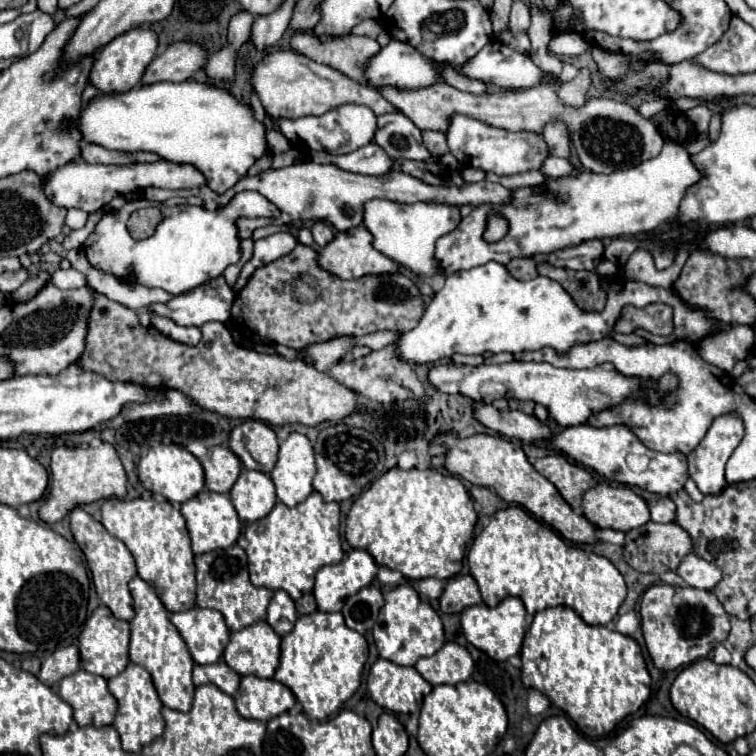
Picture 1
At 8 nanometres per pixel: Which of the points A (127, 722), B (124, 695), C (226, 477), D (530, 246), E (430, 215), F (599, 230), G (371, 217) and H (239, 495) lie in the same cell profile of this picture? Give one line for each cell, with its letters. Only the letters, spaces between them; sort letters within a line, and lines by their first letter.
A B
C
D F
E G
H

